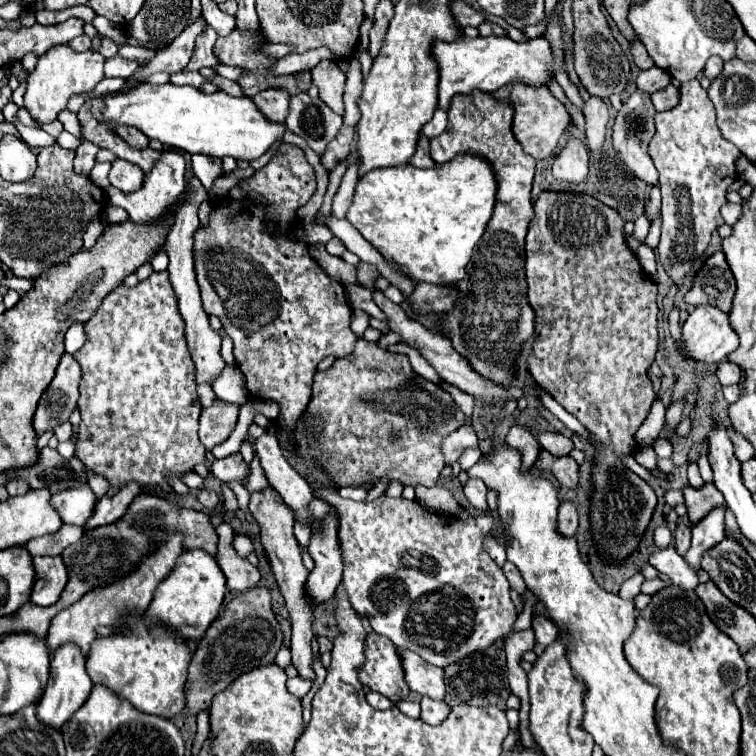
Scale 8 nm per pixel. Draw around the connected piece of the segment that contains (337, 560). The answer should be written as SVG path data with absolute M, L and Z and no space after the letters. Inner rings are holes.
M336 511L322 517L324 533L320 537L312 537L308 545L308 553L314 559L314 569L308 575L308 595L316 603L330 601L334 597L336 585L342 581L342 553L340 543L336 539Z

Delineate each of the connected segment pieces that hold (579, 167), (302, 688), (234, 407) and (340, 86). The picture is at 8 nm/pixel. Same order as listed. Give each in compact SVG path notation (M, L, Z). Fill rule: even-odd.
M570 139L566 147L554 157L552 175L556 181L584 183L588 177L588 151L580 139Z
M294 677L288 681L288 691L298 695L298 697L304 697L310 689L312 689L314 681L312 679L302 679L302 677Z
M216 399L212 407L202 409L200 415L200 441L210 451L212 447L224 443L236 427L238 421L238 403L228 403Z
M320 61L312 71L312 81L320 91L320 99L334 109L338 115L344 113L344 103L342 103L342 93L344 93L344 83L346 75L338 69L336 63L332 61Z

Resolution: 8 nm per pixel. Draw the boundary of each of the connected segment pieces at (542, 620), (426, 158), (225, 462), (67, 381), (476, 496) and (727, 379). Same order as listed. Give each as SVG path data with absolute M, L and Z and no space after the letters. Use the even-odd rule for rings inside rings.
M536 615L532 619L532 629L536 633L536 653L542 653L548 645L552 645L552 641L558 639L556 625L544 615Z
M420 135L418 141L418 151L414 153L414 157L410 159L410 163L414 167L436 167L436 161L430 159L430 149L428 149L428 139L424 135Z
M234 453L234 455L228 455L224 459L216 459L210 467L210 471L214 473L216 479L224 481L224 483L230 483L230 481L238 481L242 483L244 479L248 479L250 475L250 467L248 463L242 459L240 453Z
M64 353L56 369L56 377L44 391L34 415L34 429L38 435L46 429L54 429L62 421L68 421L70 413L76 409L80 377L82 369L78 361L70 353Z
M470 479L466 485L464 485L464 495L466 499L472 503L472 507L476 507L480 513L486 513L488 511L488 503L486 503L486 485L480 481L480 479Z
M720 361L718 369L716 369L716 375L718 375L722 385L734 385L734 383L740 383L740 379L742 379L740 367L734 365L732 361Z

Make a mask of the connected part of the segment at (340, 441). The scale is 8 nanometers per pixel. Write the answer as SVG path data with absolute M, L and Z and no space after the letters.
M354 311L354 315L352 315L352 331L360 337L360 339L356 341L354 351L352 351L348 357L336 359L334 365L332 365L328 371L318 371L318 373L314 375L314 389L312 389L310 405L308 405L304 417L302 417L302 419L298 421L298 425L296 425L296 435L294 435L294 437L296 437L298 453L300 453L302 457L306 457L306 459L316 459L316 461L328 471L330 479L332 479L338 487L344 487L344 485L358 485L358 483L364 483L364 481L378 481L378 479L384 477L384 475L386 475L388 479L398 479L398 481L402 481L404 485L412 485L412 487L416 487L416 485L434 487L436 481L438 481L440 471L444 469L444 457L442 457L442 451L440 451L442 441L444 441L444 437L448 437L452 431L456 431L456 429L460 429L462 425L466 425L466 415L458 409L458 405L452 401L452 397L450 397L446 391L442 391L436 383L432 383L432 381L420 377L420 375L412 369L412 365L410 365L410 361L408 361L408 357L406 357L404 353L392 353L392 351L380 349L376 343L370 343L370 341L362 339L364 331L366 331L368 325L370 325L368 321L370 321L370 315L368 315L368 313L364 313L364 311Z

